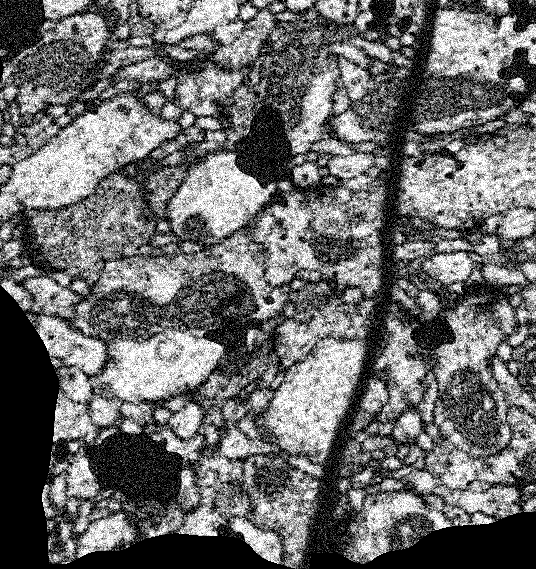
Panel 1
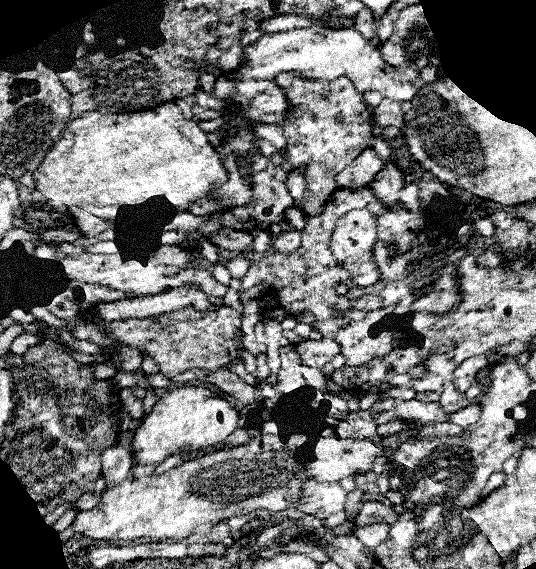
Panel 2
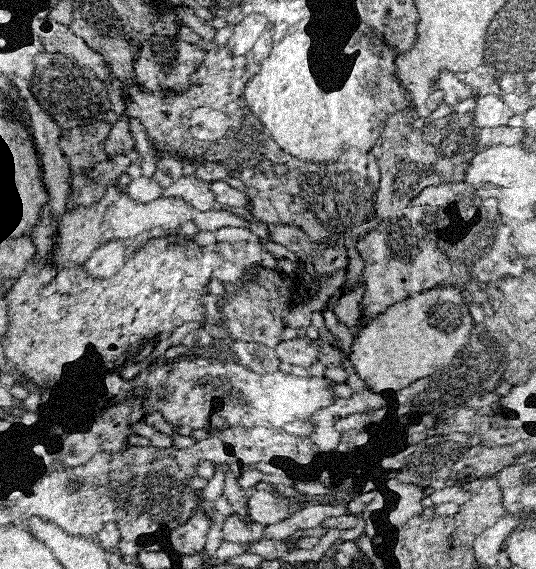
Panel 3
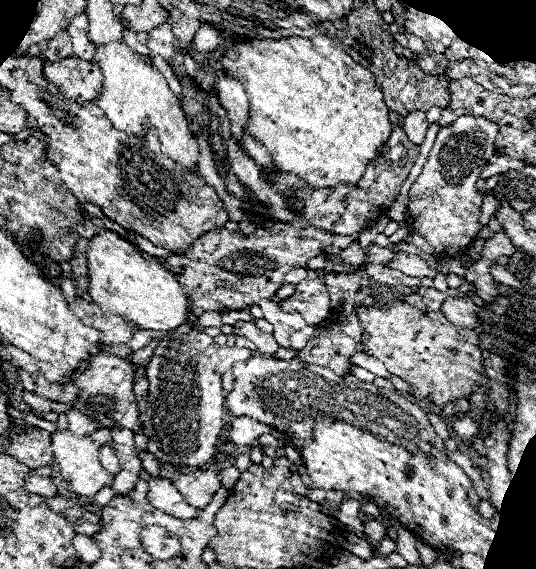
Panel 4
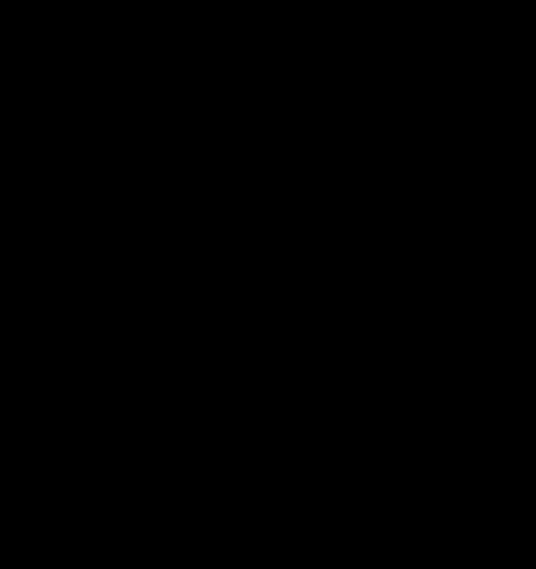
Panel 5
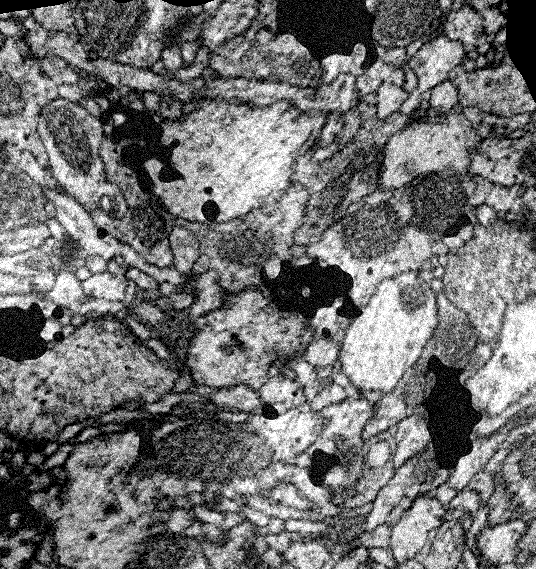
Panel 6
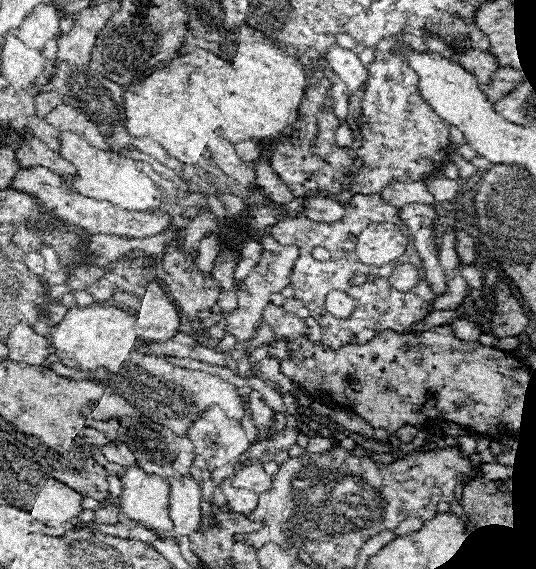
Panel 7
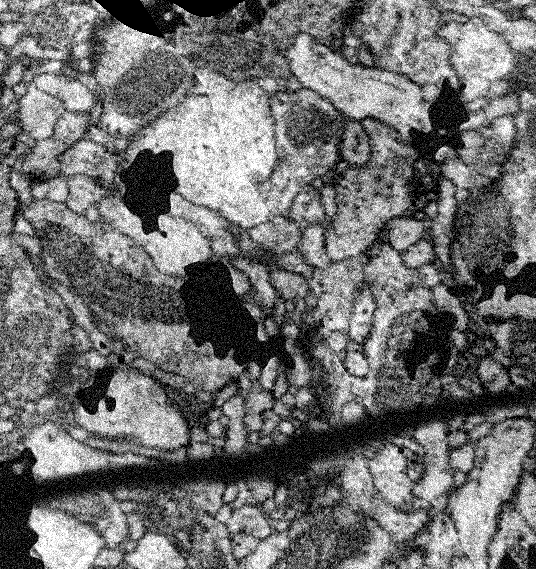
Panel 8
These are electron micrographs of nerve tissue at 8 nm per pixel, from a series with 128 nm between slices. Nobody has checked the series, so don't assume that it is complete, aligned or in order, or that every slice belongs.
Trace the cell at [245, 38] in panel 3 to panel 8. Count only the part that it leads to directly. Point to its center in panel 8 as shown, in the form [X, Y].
[355, 150]

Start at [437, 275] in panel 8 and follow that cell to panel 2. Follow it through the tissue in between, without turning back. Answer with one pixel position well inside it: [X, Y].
[409, 196]

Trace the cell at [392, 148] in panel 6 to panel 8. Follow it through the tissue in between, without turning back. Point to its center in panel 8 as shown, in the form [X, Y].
[176, 246]

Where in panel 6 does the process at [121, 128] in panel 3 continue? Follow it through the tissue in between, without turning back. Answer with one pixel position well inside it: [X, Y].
[31, 238]

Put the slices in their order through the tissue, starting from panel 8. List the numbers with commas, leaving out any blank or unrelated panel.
8, 2, 7, 4, 1, 6, 3

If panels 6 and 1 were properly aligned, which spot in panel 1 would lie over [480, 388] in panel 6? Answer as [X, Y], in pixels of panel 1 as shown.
[128, 137]

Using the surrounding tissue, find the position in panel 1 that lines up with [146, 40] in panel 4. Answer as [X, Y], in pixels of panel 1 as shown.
[176, 410]

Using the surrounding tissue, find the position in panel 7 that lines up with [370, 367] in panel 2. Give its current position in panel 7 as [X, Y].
[341, 369]

